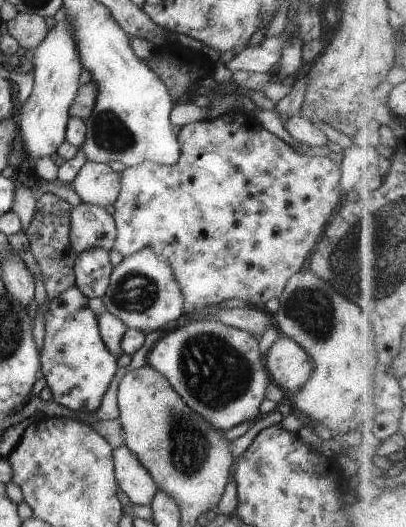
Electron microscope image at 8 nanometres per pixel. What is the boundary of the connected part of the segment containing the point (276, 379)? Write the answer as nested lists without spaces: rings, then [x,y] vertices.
[[[281,335],[267,350],[264,364],[270,381],[294,393],[306,382],[313,367],[308,353],[292,339]]]

